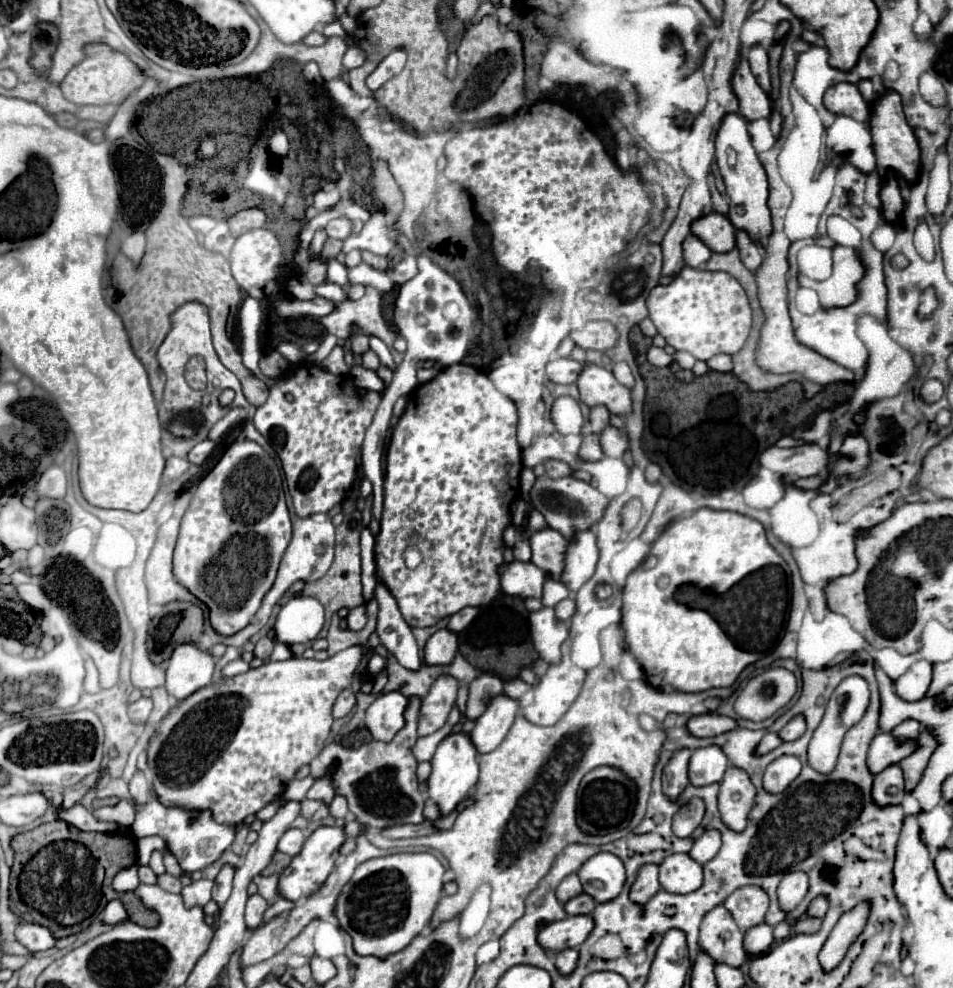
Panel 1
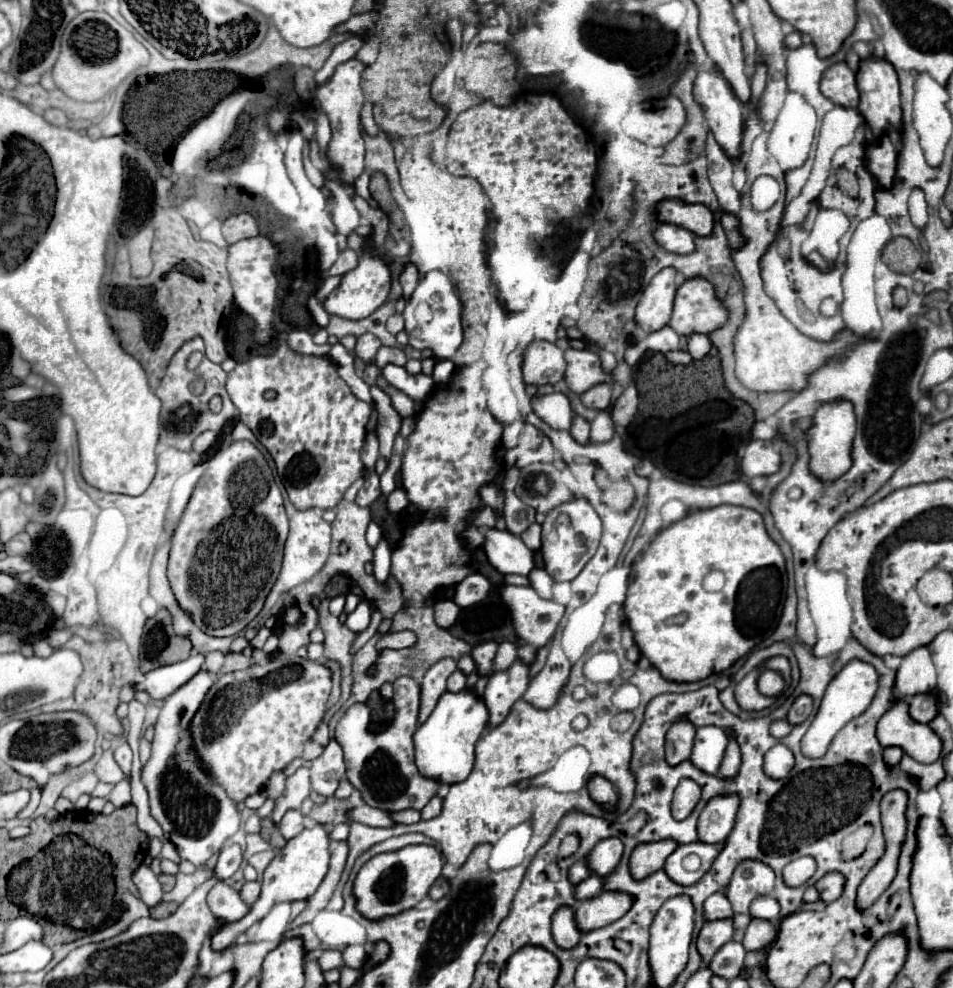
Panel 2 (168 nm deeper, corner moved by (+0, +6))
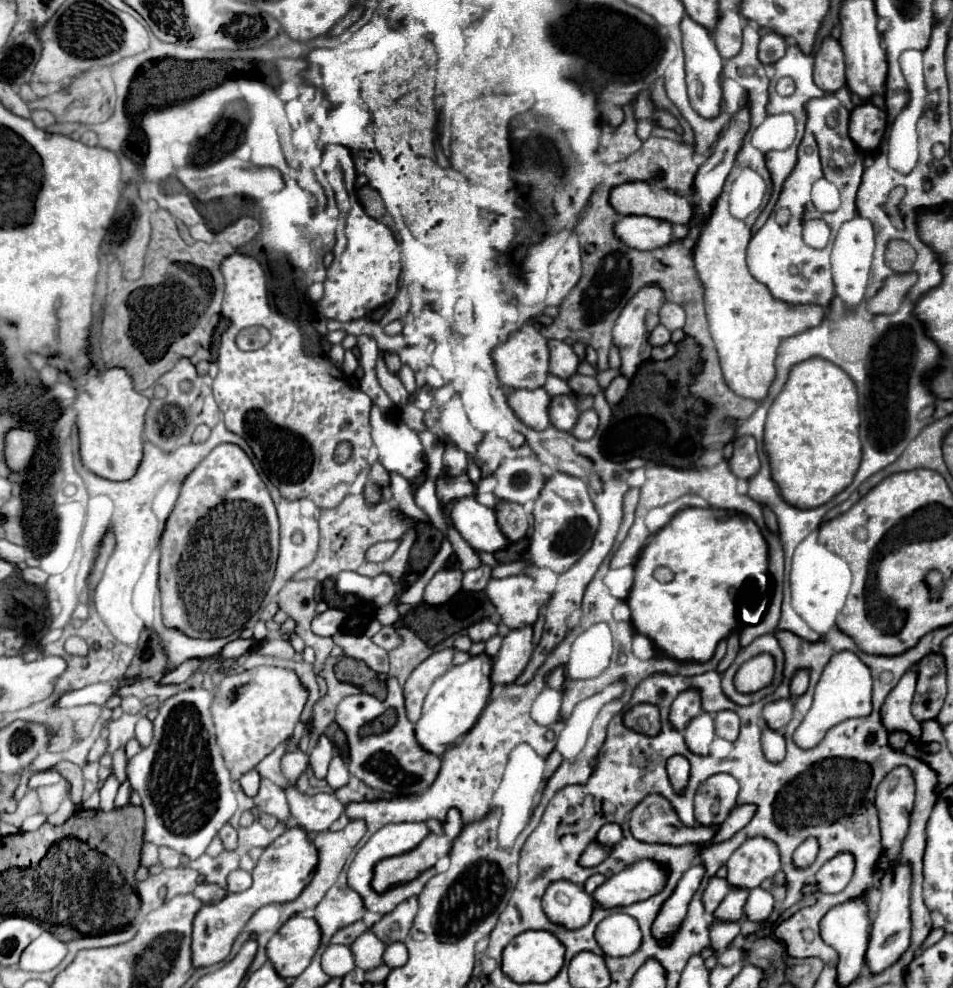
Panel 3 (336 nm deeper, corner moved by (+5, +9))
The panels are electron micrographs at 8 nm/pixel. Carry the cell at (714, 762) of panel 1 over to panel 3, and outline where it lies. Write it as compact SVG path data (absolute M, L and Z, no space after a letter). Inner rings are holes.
M702 712L684 728L684 740L694 754L708 754L708 746L714 738L714 714Z

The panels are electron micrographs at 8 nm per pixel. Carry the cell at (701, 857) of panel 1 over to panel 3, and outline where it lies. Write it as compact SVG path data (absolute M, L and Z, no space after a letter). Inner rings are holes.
M714 774L696 790L694 814L704 826L722 824L728 812L736 806L738 782L730 774Z

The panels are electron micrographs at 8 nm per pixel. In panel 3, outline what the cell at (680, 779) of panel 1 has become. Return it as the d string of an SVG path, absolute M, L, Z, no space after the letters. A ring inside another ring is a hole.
M690 688L690 690L684 690L682 694L678 694L678 698L674 700L674 704L670 708L670 722L676 730L684 730L686 724L700 712L702 712L700 692L696 688Z

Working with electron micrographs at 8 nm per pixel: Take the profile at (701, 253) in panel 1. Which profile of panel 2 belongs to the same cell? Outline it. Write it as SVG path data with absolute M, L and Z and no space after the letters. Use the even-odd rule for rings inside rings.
M661 223L661 227L657 227L655 231L655 239L661 247L665 247L671 253L687 255L695 251L695 235L679 225Z

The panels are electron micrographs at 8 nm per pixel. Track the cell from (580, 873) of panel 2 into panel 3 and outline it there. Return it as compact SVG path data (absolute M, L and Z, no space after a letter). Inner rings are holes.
M592 842L586 852L582 854L580 862L582 866L598 866L602 860L606 860L612 852L612 846L604 846L604 844L598 844L598 842Z

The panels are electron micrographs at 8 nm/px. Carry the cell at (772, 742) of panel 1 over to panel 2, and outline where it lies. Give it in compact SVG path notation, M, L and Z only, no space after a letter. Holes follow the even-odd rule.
M787 719L773 721L771 727L769 727L769 733L771 733L775 739L783 739L785 735L789 735L789 731L791 731L791 725L787 723Z

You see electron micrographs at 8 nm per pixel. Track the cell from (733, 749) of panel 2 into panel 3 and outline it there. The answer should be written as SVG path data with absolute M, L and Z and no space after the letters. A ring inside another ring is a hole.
M722 710L716 714L716 734L726 740L736 740L740 732L740 718L732 710Z

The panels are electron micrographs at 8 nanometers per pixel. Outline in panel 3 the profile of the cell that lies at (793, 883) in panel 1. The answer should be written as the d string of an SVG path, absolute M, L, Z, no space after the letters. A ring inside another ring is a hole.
M806 838L798 848L796 848L796 852L794 852L794 864L796 866L802 866L802 868L806 868L806 866L810 866L812 862L814 862L814 858L816 858L816 854L818 854L818 840L816 838Z

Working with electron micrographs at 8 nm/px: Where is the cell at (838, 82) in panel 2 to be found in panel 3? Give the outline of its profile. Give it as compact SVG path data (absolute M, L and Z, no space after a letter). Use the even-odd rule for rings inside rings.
M828 36L822 40L820 50L816 52L814 64L814 82L824 92L836 92L846 84L844 78L844 56L836 38Z

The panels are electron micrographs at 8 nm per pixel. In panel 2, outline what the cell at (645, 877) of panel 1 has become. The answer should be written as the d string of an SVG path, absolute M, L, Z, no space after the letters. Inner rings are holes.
M675 841L643 843L643 845L635 847L635 851L631 853L631 859L629 859L629 871L631 871L633 879L641 881L641 879L653 875L655 871L663 869L663 861L673 853L675 847L677 847Z

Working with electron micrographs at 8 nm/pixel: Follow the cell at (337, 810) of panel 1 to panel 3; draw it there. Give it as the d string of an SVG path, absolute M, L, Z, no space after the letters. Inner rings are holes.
M334 746L334 756L332 756L332 762L330 762L330 768L328 768L326 782L330 784L332 790L336 790L336 788L346 786L348 778L350 778L350 772L348 772L348 766L342 758L342 752L340 752L340 748Z

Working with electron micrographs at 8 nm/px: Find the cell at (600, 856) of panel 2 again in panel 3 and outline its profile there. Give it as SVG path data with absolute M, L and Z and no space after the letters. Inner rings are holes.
M604 824L600 830L598 830L598 836L596 836L598 842L602 844L608 844L608 846L614 846L622 840L622 828L620 824Z

